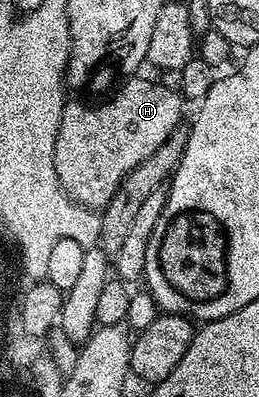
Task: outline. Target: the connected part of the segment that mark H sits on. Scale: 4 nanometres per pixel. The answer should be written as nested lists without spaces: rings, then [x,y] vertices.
[[[129,77],[125,81],[128,83],[101,106],[83,106],[80,102],[65,101],[62,120],[58,124],[58,136],[54,140],[54,172],[58,174],[60,186],[65,192],[90,210],[103,210],[125,176],[138,168],[138,164],[142,164],[146,156],[158,152],[158,148],[166,144],[166,136],[170,136],[170,132],[181,125],[180,113],[184,110],[183,104],[185,105],[181,95],[173,87],[164,85],[163,81],[151,82],[148,78],[140,77]]]

